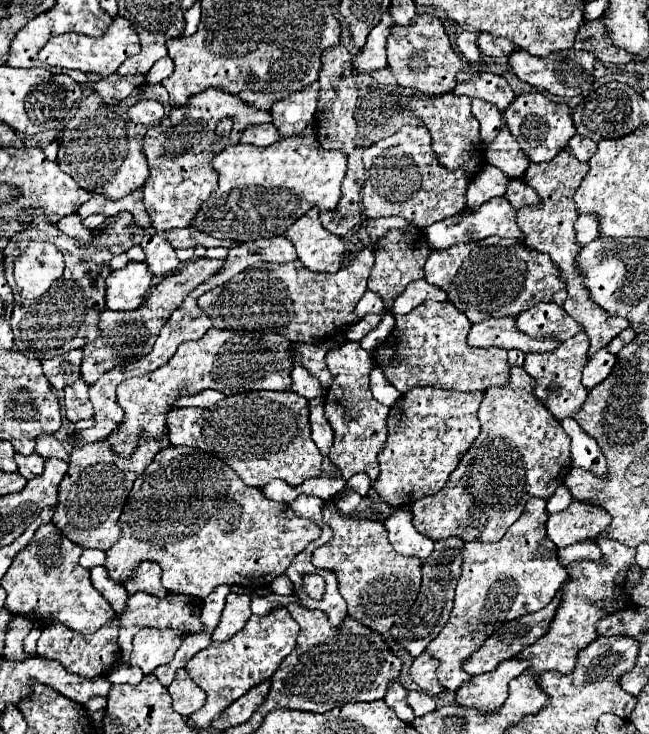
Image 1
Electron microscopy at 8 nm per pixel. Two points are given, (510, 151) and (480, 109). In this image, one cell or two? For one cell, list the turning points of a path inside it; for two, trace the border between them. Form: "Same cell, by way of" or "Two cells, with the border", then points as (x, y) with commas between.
Two cells, with the border (484, 146), (491, 145), (491, 143), (497, 138), (497, 135), (500, 133), (503, 123)

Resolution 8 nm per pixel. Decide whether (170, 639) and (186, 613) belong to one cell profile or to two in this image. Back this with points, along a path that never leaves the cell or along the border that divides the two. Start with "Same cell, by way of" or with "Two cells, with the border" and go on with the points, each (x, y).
Two cells, with the border (131, 665), (130, 656), (133, 650), (133, 639), (134, 636), (142, 628), (174, 629), (177, 630), (184, 637)

